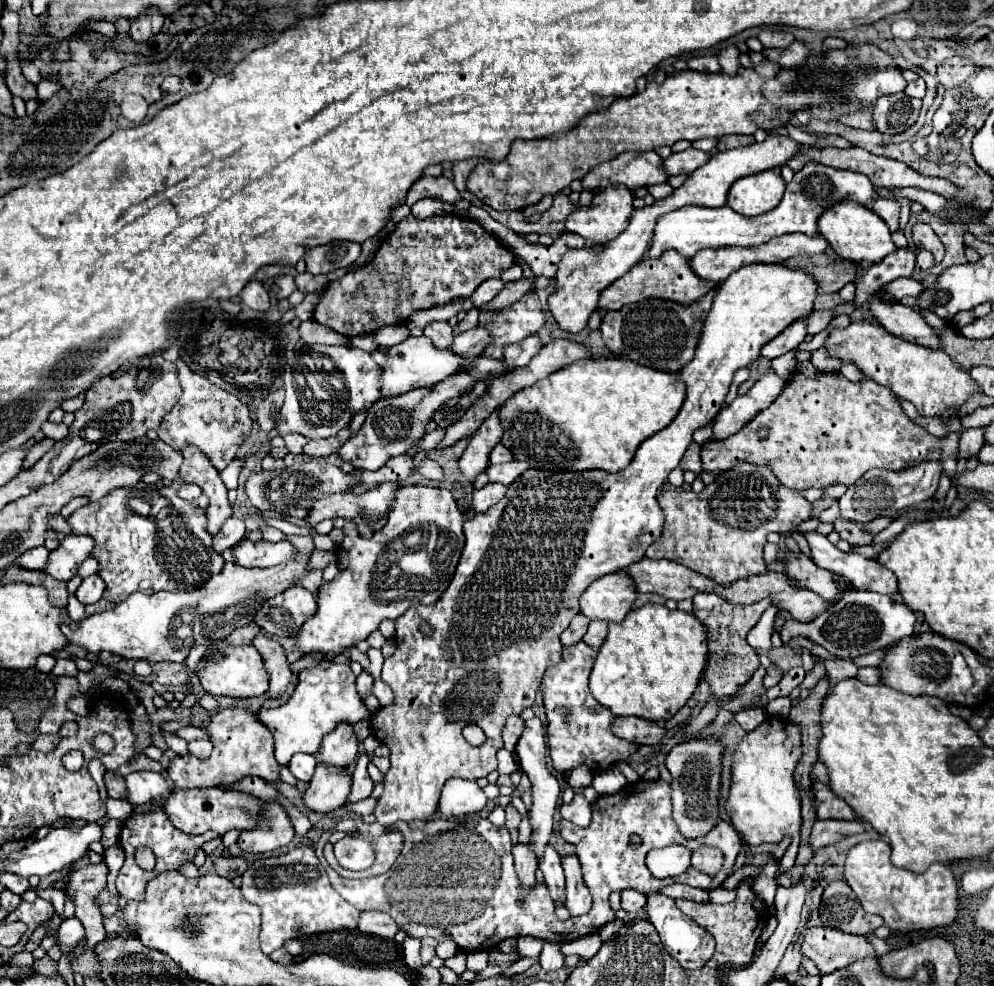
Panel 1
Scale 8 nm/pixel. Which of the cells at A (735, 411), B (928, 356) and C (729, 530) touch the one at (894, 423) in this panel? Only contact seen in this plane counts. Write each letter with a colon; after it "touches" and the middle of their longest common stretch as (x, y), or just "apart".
A: touches (753, 417)
B: touches (882, 385)
C: touches (767, 468)

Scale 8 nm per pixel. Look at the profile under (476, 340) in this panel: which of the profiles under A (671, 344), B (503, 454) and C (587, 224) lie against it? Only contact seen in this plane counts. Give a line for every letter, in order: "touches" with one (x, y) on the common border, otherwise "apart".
A: apart
B: apart
C: apart

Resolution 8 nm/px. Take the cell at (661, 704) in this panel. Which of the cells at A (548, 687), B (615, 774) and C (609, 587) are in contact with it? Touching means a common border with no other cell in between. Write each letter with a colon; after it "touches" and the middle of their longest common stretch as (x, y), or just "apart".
A: touches (591, 691)
B: apart
C: touches (623, 619)

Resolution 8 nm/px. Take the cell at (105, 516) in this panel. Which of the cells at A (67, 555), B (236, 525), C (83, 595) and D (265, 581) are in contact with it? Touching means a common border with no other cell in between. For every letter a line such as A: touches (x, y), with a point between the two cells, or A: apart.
A: touches (88, 537)
B: touches (213, 547)
C: touches (104, 583)
D: touches (171, 590)

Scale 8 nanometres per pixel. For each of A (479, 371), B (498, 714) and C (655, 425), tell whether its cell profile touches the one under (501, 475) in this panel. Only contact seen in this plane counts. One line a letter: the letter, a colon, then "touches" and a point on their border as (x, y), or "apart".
A: apart
B: touches (519, 476)
C: touches (523, 460)

